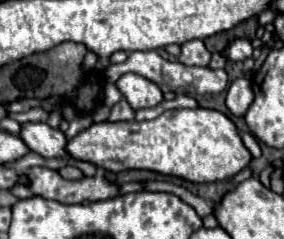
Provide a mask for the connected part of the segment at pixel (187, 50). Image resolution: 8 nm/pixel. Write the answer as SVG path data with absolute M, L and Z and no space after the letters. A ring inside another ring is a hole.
M190 40L188 44L182 44L180 62L186 66L208 66L210 64L210 52L206 50L202 40Z

